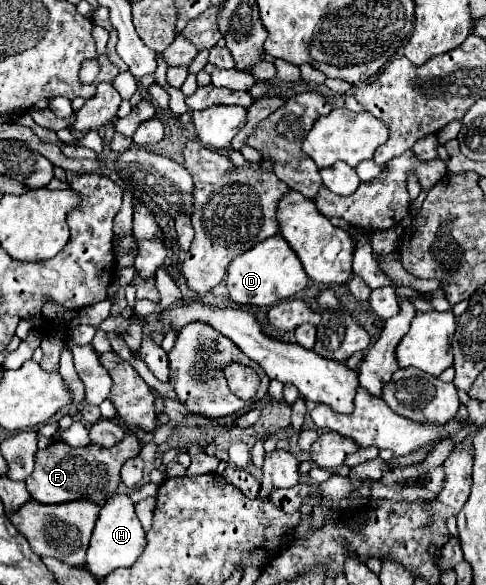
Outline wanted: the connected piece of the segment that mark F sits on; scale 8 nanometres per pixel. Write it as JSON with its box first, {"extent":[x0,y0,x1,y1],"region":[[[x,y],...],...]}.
{"extent":[26,434,140,506],"region":[[[126,434],[112,448],[102,448],[96,444],[90,444],[86,448],[74,448],[64,442],[52,442],[48,448],[36,452],[36,468],[26,478],[26,488],[30,496],[42,504],[60,504],[60,502],[90,498],[102,506],[106,498],[112,496],[120,484],[122,464],[128,458],[138,456],[138,452],[140,452],[140,444],[138,438],[132,434]]]}

